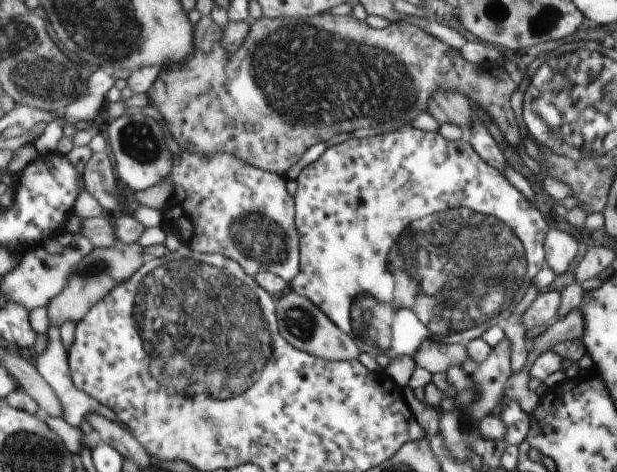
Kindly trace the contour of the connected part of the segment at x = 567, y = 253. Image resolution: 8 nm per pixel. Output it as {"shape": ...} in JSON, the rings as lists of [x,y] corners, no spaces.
{"shape":[[[550,229],[544,240],[545,265],[556,275],[564,273],[578,251],[575,239],[558,229]]]}

